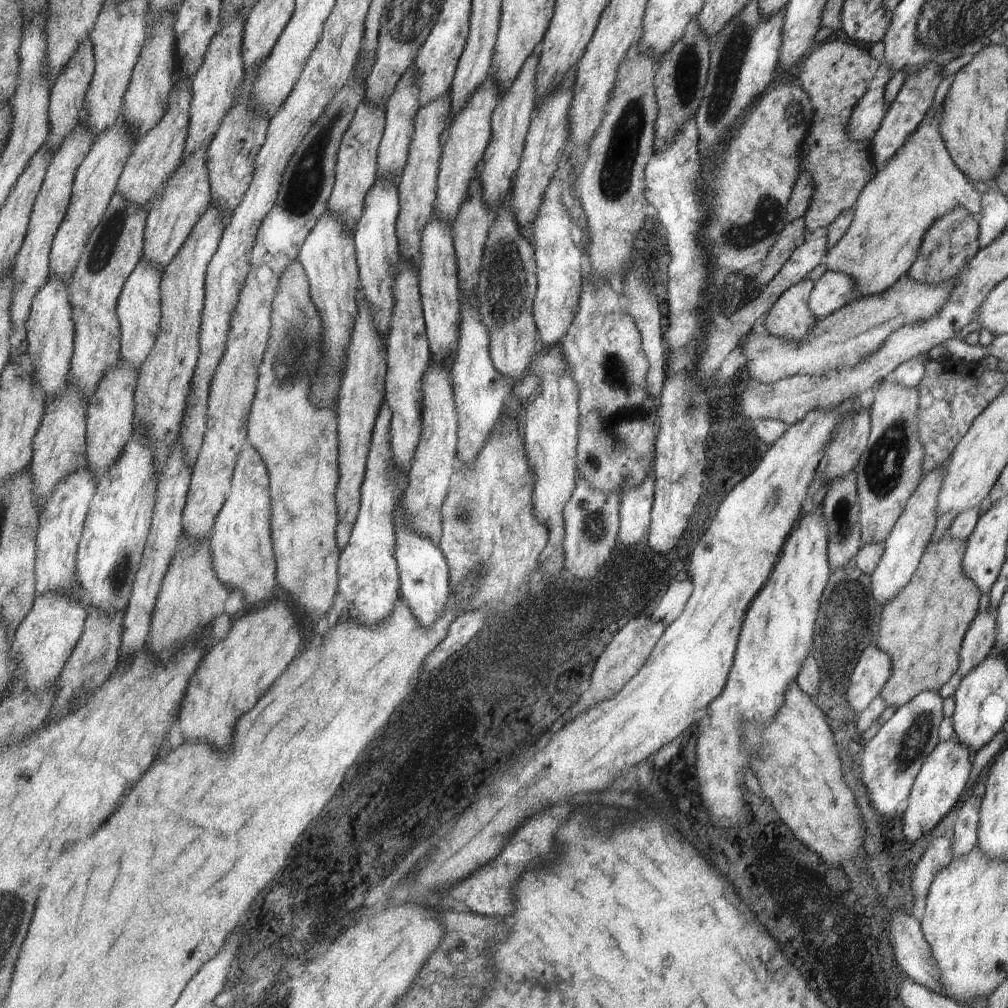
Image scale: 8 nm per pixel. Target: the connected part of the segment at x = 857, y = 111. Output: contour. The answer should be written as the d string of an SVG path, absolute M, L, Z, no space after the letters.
M883 88L866 90L852 108L848 120L848 135L854 141L863 141L867 148L887 107L883 101Z

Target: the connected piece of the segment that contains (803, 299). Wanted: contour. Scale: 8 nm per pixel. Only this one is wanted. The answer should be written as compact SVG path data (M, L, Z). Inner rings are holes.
M805 278L779 295L764 319L769 335L795 343L812 331L816 318L807 306L812 286L813 283Z

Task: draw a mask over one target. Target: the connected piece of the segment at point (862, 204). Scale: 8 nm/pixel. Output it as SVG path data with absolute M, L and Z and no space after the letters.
M940 104L933 114L923 117L895 154L876 168L875 174L860 190L855 201L852 208L853 218L847 232L826 252L822 260L826 264L827 271L840 272L853 279L858 296L885 291L897 282L901 274L906 274L917 256L924 234L934 220L953 211L955 207L964 208L972 216L980 214L982 194L975 191L972 184L967 182L964 174L949 158L939 132L941 115Z

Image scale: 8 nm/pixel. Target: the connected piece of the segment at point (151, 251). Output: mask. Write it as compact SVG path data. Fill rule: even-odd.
M208 148L197 151L187 161L183 160L183 164L170 177L167 186L151 204L142 260L161 267L161 271L165 270L182 250L182 246L190 238L191 231L211 205L210 170L206 165L207 151Z

